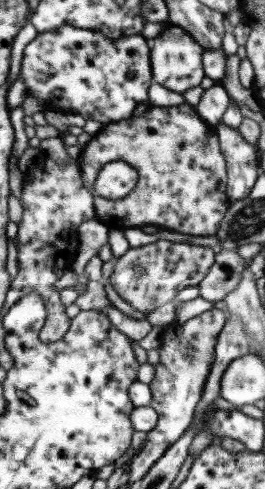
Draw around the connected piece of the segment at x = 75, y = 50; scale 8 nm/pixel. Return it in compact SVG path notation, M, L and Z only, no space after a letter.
M63 25L55 30L37 33L27 44L21 63L21 77L27 88L26 96L32 95L44 101L43 112L79 114L85 121L94 120L105 126L129 119L138 105L148 103L152 79L150 48L142 35L111 40L101 31Z

